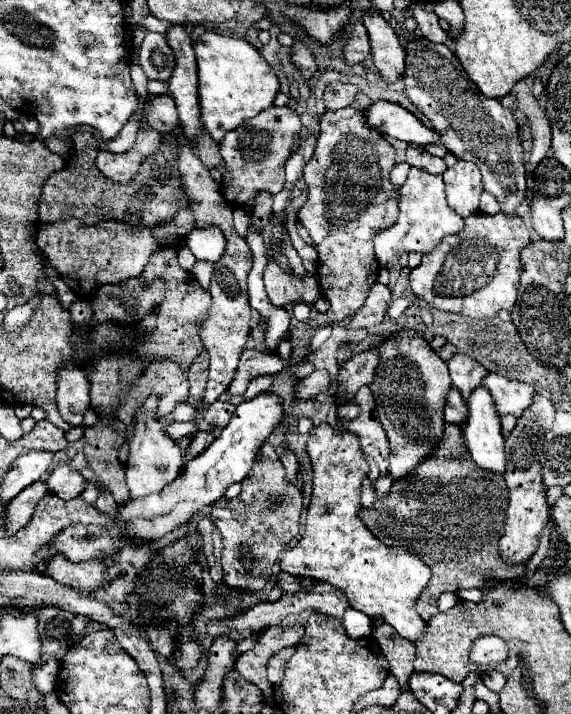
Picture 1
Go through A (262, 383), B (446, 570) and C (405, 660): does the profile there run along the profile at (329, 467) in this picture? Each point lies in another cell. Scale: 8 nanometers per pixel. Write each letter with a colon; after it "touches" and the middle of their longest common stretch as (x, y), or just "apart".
A: apart
B: touches (423, 562)
C: touches (397, 631)

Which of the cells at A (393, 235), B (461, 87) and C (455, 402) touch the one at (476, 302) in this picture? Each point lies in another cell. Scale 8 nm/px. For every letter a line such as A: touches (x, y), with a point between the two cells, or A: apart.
A: touches (446, 236)
B: touches (508, 212)
C: apart

